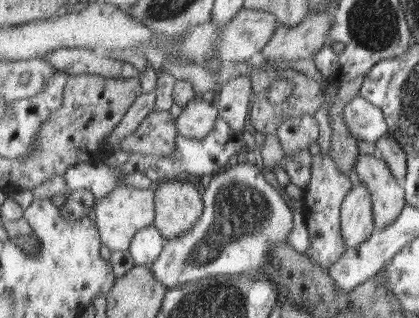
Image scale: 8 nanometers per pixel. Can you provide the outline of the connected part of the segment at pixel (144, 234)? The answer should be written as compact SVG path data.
M154 225L139 231L139 234L135 235L134 240L131 241L129 248L135 266L151 266L152 262L160 255L164 241Z

